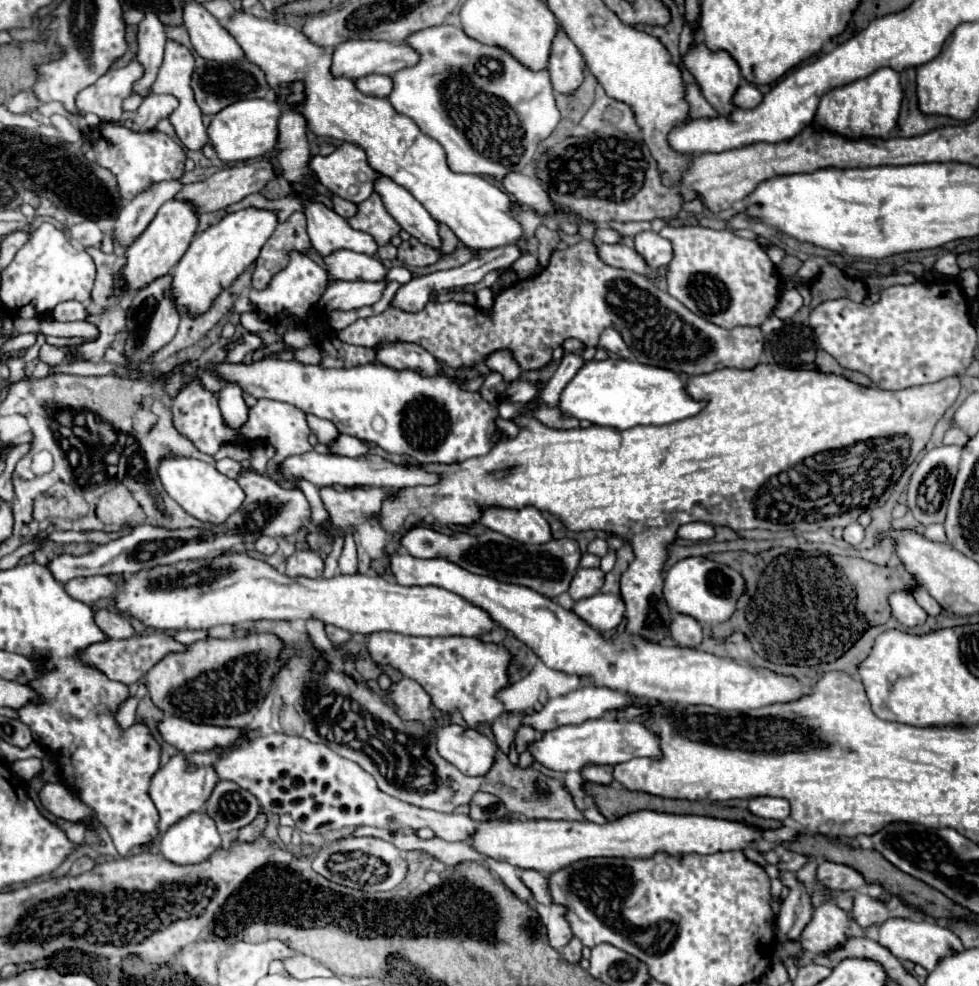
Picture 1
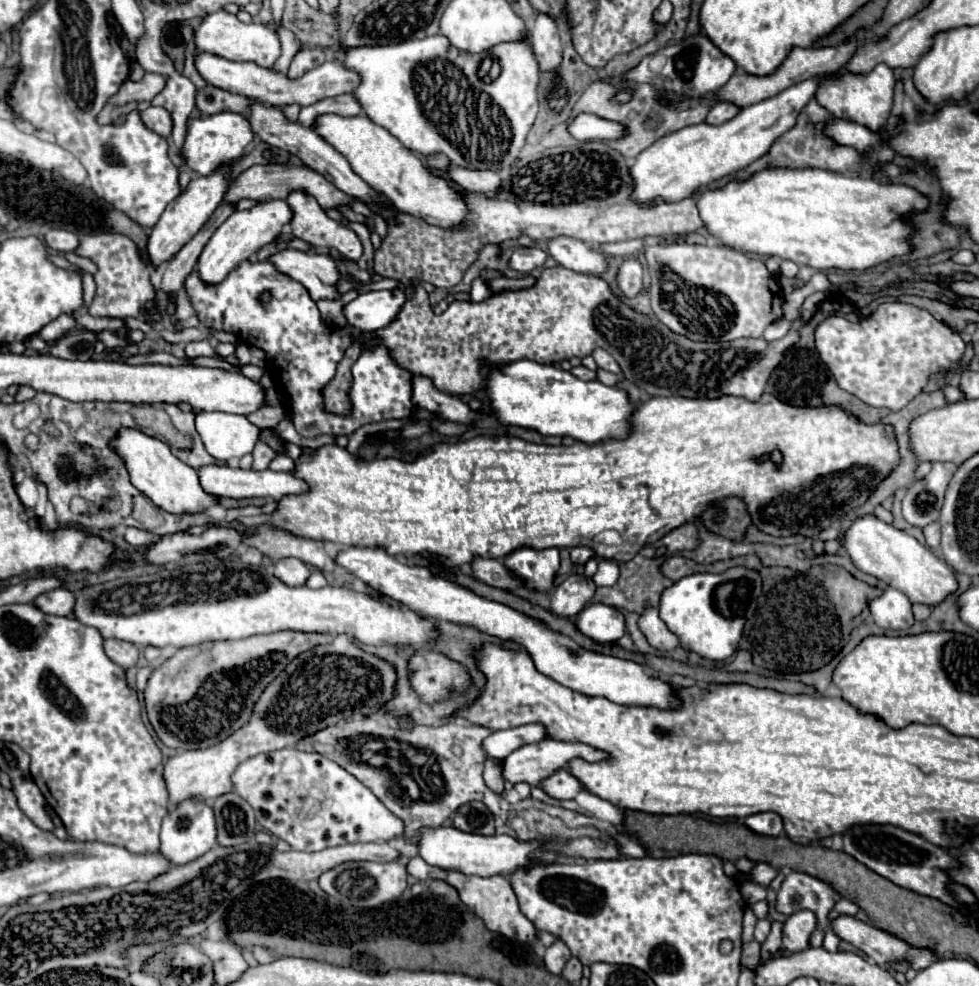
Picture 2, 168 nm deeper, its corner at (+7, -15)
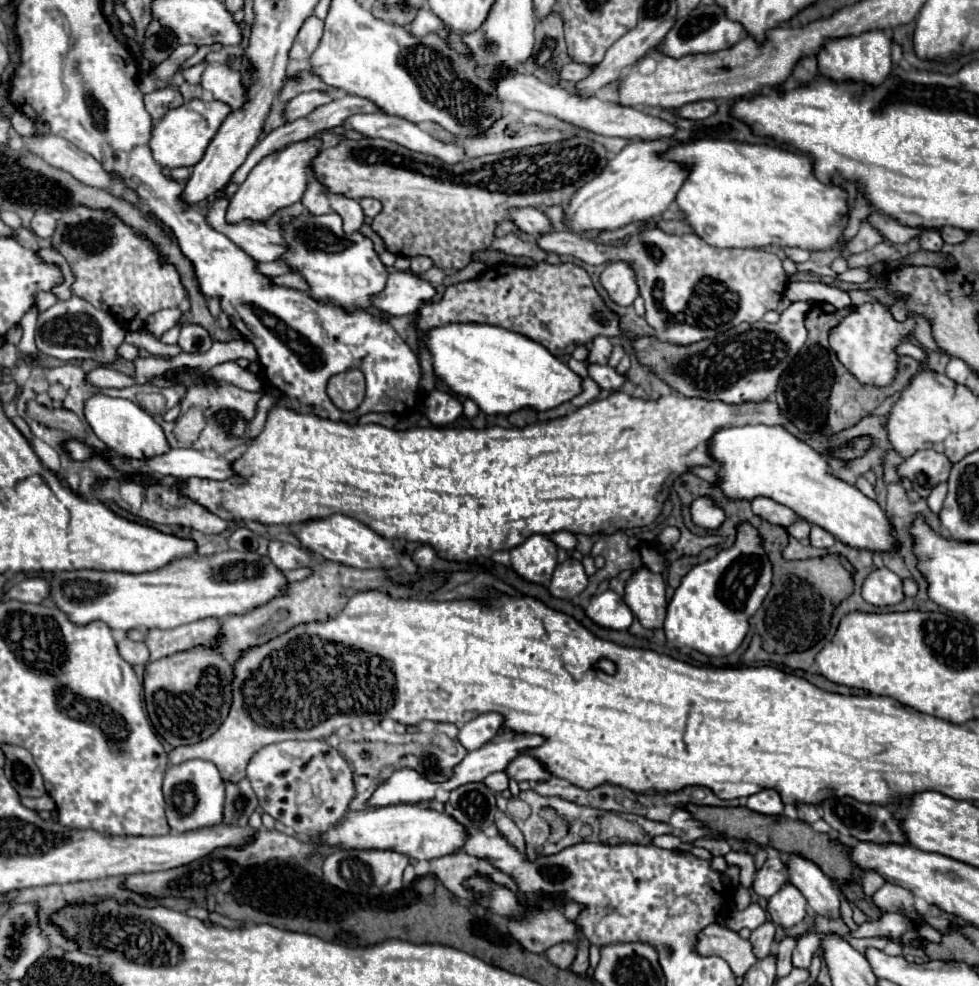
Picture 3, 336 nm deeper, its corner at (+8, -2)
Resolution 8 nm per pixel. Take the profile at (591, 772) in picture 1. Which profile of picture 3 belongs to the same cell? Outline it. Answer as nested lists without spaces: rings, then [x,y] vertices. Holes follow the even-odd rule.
[[[521,754],[521,758],[517,758],[517,762],[513,762],[513,766],[509,766],[509,770],[505,770],[505,772],[507,772],[507,776],[515,778],[517,782],[521,782],[521,780],[541,782],[541,780],[551,778],[551,772],[545,768],[545,764],[531,754]]]

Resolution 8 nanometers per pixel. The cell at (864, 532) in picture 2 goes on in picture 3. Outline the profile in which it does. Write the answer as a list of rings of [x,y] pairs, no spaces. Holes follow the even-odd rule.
[[[765,424],[725,428],[711,438],[709,450],[719,462],[719,474],[723,478],[719,486],[725,496],[747,500],[767,496],[795,510],[799,518],[825,528],[851,548],[879,554],[899,552],[899,540],[893,536],[895,528],[879,504],[855,486],[829,474],[825,458],[785,428]]]

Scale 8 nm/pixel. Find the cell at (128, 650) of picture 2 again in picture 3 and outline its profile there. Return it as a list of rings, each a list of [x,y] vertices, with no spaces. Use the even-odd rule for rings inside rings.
[[[121,638],[117,642],[117,650],[121,654],[121,658],[125,658],[129,664],[145,664],[149,660],[149,650],[143,642],[133,642],[131,638]]]

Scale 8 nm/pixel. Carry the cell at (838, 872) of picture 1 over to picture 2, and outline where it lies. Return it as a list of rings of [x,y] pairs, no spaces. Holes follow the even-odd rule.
[[[790,873],[776,893],[774,909],[784,915],[800,909],[814,911],[818,919],[818,931],[810,935],[810,947],[822,947],[824,931],[828,927],[828,911],[834,907],[834,903],[836,897],[830,885],[806,873]]]

